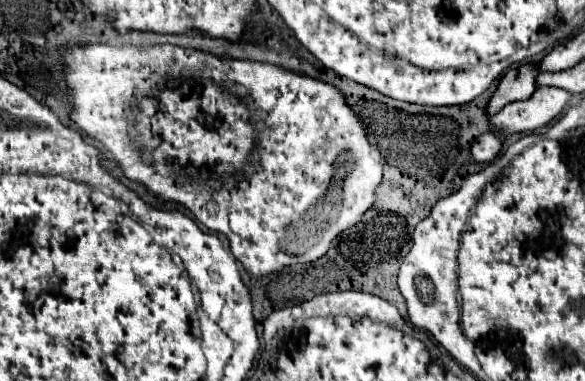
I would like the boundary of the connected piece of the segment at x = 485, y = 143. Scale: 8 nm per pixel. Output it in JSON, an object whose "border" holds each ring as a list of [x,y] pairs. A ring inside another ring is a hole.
{"border":[[[485,132],[479,136],[479,140],[471,146],[471,156],[475,162],[485,164],[497,158],[499,150],[501,150],[501,136],[495,136],[495,132]]]}

